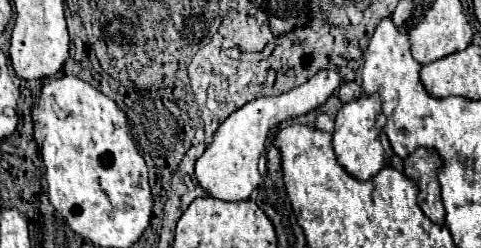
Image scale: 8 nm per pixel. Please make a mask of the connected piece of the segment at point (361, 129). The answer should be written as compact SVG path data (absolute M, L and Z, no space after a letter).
M364 95L350 103L344 103L336 115L336 129L334 129L334 153L338 163L356 179L370 179L382 167L390 165L392 147L384 133L386 115L382 113L382 99L380 95Z

